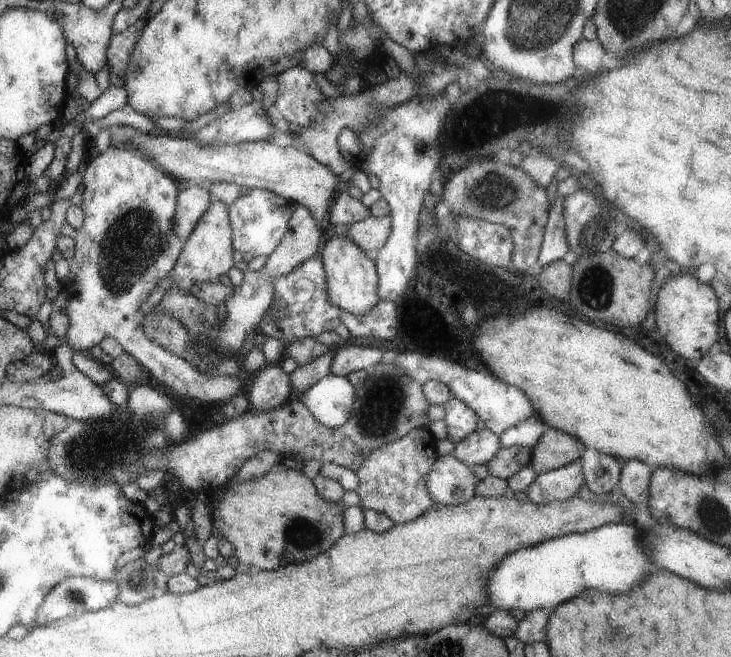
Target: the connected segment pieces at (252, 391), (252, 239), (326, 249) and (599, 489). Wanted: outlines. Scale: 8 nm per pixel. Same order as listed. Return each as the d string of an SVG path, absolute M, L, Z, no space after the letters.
M266 364L253 375L244 388L244 395L253 411L274 409L287 401L290 395L288 374L281 371L278 364Z
M265 189L244 190L237 200L226 206L232 249L238 250L245 257L267 258L285 232L287 221L296 205Z
M334 235L323 244L319 258L325 273L328 301L352 315L365 314L378 300L376 295L377 275L374 260L370 259L345 235Z
M584 447L580 453L580 469L584 486L593 494L607 494L615 490L623 461L604 455L594 448Z

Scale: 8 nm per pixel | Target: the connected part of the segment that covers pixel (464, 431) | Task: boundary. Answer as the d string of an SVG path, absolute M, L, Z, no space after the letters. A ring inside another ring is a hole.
M451 397L447 402L442 405L444 410L443 422L446 424L446 438L451 442L456 443L462 438L465 438L470 432L477 429L477 417L474 412L468 407L468 405L463 404L458 398Z

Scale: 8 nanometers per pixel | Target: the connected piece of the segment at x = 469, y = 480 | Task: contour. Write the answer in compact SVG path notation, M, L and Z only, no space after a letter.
M450 454L438 456L424 476L426 493L436 503L464 503L473 496L475 485L480 481L472 468Z

